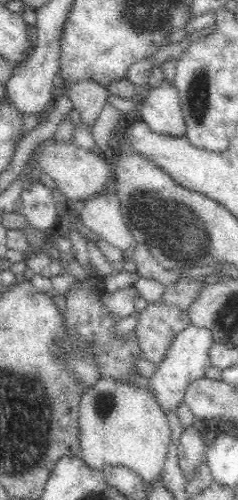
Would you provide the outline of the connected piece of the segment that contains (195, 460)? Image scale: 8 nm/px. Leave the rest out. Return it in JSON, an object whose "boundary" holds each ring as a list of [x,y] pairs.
{"boundary":[[[195,426],[187,427],[180,435],[177,444],[178,463],[185,478],[190,479],[198,466],[206,460],[208,446]]]}

